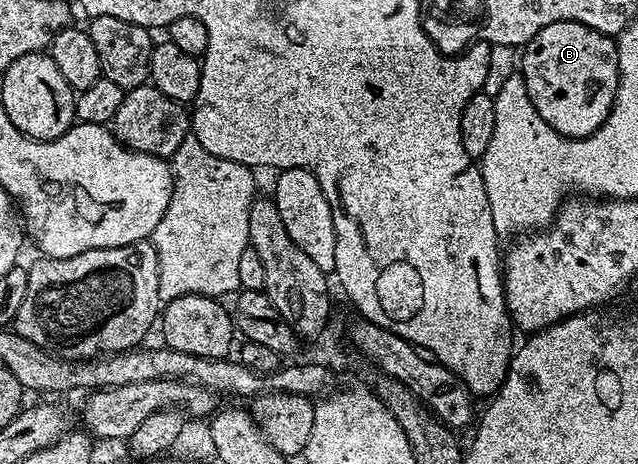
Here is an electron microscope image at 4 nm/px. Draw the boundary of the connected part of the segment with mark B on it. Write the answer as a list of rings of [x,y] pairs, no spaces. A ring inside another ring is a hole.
[[[558,21],[554,25],[546,25],[546,29],[524,44],[522,54],[519,74],[524,76],[530,101],[534,109],[542,113],[542,121],[546,121],[546,125],[553,127],[559,135],[571,139],[586,137],[603,125],[612,108],[620,76],[616,39],[613,36],[603,35],[598,33],[598,29],[590,29],[574,21]]]

